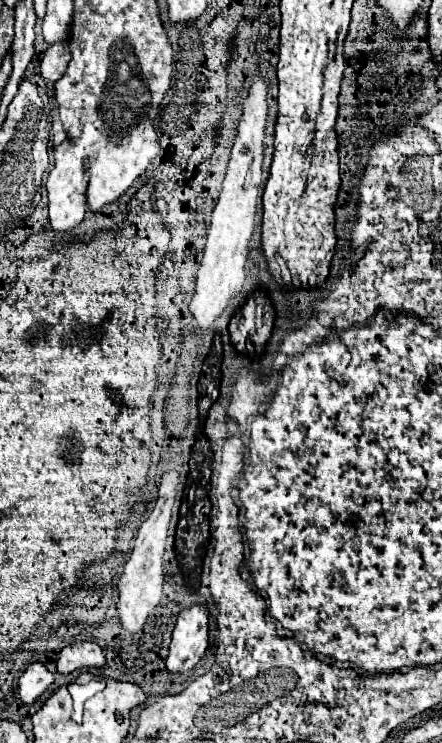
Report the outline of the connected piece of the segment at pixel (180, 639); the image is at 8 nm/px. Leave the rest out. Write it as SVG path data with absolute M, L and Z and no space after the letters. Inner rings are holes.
M191 606L177 618L169 656L165 660L169 674L185 674L197 666L207 650L209 640L207 606Z

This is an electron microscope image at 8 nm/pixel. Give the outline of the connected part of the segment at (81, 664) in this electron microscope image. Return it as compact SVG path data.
M93 642L71 644L61 650L57 660L57 672L61 674L71 674L83 668L103 668L103 666L105 666L105 654Z

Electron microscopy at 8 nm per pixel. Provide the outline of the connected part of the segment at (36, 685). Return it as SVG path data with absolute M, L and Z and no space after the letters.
M41 662L29 664L29 668L19 678L21 702L29 706L35 700L39 700L45 694L45 690L53 684L53 680L55 680L55 676L45 668L45 664L41 664Z

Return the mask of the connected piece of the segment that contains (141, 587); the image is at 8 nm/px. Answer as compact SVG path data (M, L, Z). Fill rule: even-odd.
M167 472L161 478L161 486L159 486L159 496L155 502L155 508L151 510L149 518L143 522L143 526L139 528L139 534L135 538L135 548L123 568L123 574L119 576L117 582L117 590L119 590L119 600L117 600L117 616L119 616L119 624L135 634L143 628L147 616L153 612L153 608L159 604L161 600L161 590L163 590L163 554L165 554L165 540L167 540L167 526L169 526L169 518L171 518L171 508L173 508L173 498L175 498L175 486L179 482L179 474L177 472Z

